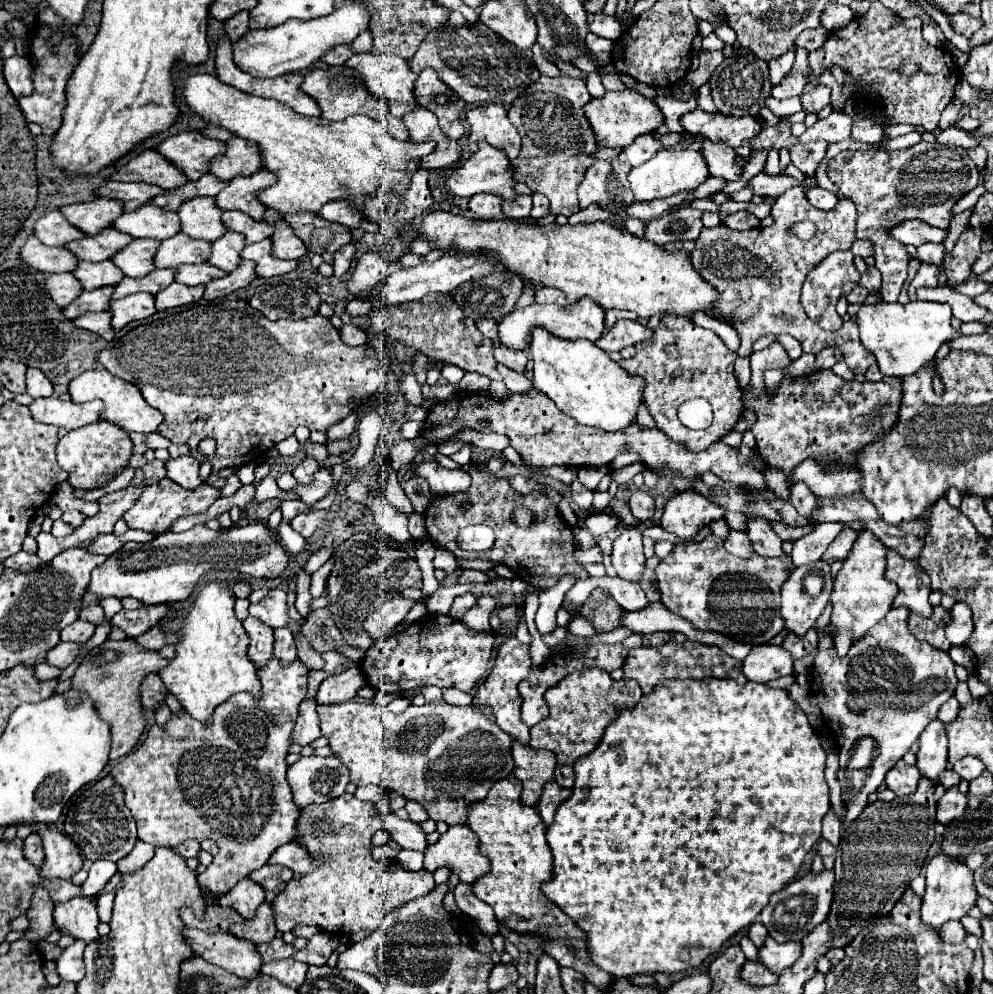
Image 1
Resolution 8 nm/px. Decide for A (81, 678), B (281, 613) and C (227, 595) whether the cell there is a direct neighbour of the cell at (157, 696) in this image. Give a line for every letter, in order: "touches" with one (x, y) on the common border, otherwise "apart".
A: touches (140, 685)
B: apart
C: touches (162, 682)

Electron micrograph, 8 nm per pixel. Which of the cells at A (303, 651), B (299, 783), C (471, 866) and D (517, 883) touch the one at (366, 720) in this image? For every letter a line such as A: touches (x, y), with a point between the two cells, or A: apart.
A: apart
B: touches (344, 764)
C: touches (457, 824)
D: touches (484, 797)

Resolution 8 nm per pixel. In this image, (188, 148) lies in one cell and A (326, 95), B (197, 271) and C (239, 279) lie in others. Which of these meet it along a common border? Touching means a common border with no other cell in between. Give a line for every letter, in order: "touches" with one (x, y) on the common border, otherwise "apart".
A: apart
B: apart
C: apart

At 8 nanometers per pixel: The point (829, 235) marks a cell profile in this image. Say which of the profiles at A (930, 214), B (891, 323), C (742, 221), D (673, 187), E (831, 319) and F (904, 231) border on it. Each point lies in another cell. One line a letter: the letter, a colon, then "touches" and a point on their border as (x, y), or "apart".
A: touches (856, 214)
B: touches (869, 351)
C: touches (739, 229)
D: apart
E: touches (801, 294)
F: apart

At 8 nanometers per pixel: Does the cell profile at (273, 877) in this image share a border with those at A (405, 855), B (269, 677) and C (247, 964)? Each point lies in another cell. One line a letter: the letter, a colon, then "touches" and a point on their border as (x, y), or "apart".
A: apart
B: touches (256, 869)
C: apart

